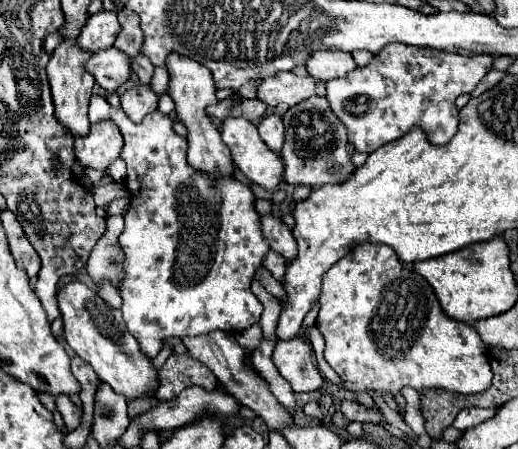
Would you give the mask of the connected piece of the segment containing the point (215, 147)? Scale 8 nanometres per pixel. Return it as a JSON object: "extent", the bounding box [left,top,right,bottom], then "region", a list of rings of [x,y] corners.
{"extent":[167,53,233,177],"region":[[[169,53],[169,57],[167,57],[167,71],[169,71],[167,95],[175,103],[175,113],[177,113],[179,121],[187,127],[187,143],[189,143],[187,161],[189,161],[189,165],[199,169],[199,171],[207,171],[211,177],[233,175],[231,151],[221,141],[221,133],[211,123],[211,117],[205,111],[209,105],[215,105],[219,101],[217,95],[215,95],[217,87],[213,83],[211,71],[205,65],[197,63],[195,59],[189,59],[189,57],[179,55],[179,53]]]}

